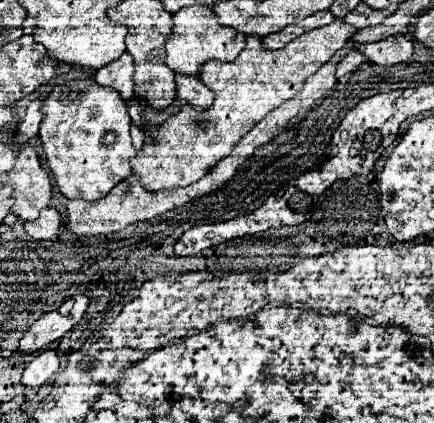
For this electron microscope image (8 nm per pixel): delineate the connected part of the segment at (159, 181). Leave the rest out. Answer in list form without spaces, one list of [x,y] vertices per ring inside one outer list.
[[[335,20],[325,28],[301,34],[281,50],[263,48],[261,38],[251,34],[247,38],[247,48],[235,62],[209,60],[201,70],[201,82],[215,92],[213,106],[203,112],[183,106],[181,112],[171,116],[165,124],[145,130],[145,144],[131,162],[133,172],[149,190],[189,186],[201,180],[233,150],[233,146],[253,128],[253,124],[265,118],[281,102],[293,98],[305,80],[315,74],[337,50],[341,50],[353,34],[353,26],[343,20]]]

